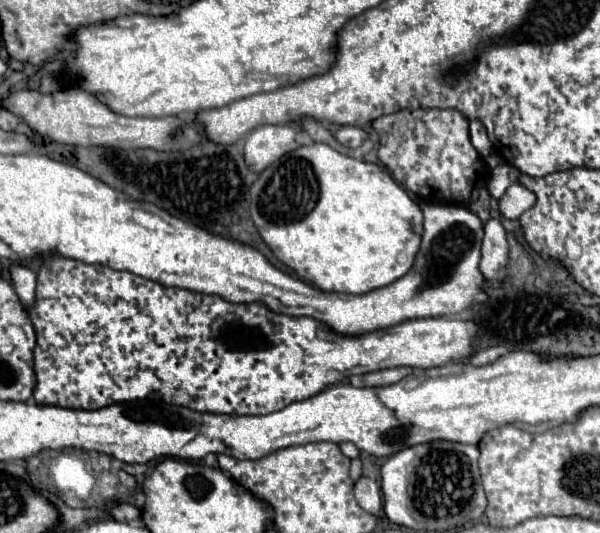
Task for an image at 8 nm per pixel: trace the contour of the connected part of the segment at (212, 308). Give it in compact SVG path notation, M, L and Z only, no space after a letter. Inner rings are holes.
M49 257L43 261L39 275L37 275L37 299L31 309L27 309L35 331L37 331L37 347L35 347L35 375L37 385L33 391L33 397L39 405L59 405L59 407L71 407L71 409L99 409L105 405L121 403L121 401L133 401L133 399L161 399L169 401L171 405L181 405L187 409L207 411L213 414L229 415L265 415L273 413L277 409L283 409L285 405L293 401L309 399L317 393L321 393L325 387L343 381L351 375L363 375L377 369L387 367L413 367L413 369L431 369L441 367L451 361L461 361L471 357L473 353L473 337L477 337L477 325L473 321L461 321L461 319L441 319L441 317L429 317L429 319L411 319L405 323L399 323L395 327L379 329L373 333L365 333L359 337L345 337L331 331L329 337L321 337L317 331L319 327L327 327L311 317L289 317L281 313L269 311L263 303L249 303L249 305L235 305L229 303L217 295L203 295L187 289L173 289L163 287L155 281L143 279L139 275L133 275L129 271L115 271L105 265L87 265L75 259L65 257Z

